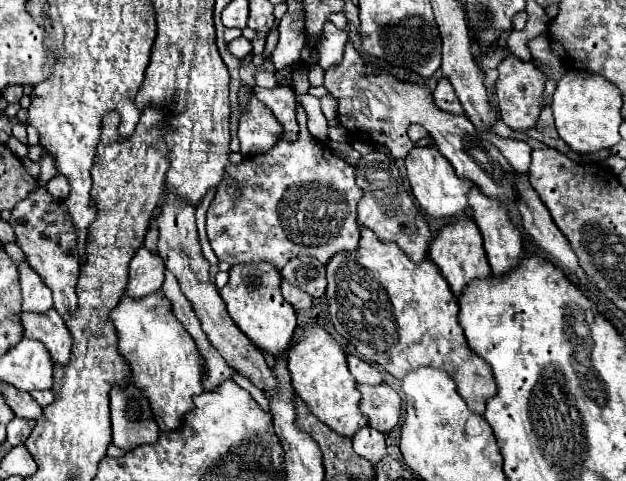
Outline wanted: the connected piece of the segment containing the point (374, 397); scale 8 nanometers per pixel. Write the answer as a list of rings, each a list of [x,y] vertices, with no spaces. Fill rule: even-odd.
[[[388,384],[358,386],[362,400],[360,410],[370,420],[370,426],[378,432],[390,432],[400,420],[402,398]]]

